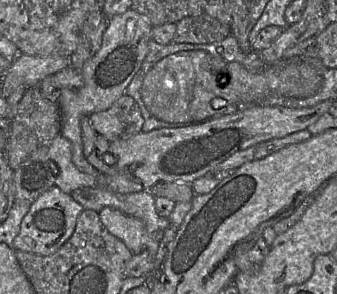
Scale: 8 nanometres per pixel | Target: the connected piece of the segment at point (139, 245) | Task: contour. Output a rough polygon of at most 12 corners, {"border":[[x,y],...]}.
{"border":[[111,207],[99,217],[133,254],[145,249],[145,225]]}

